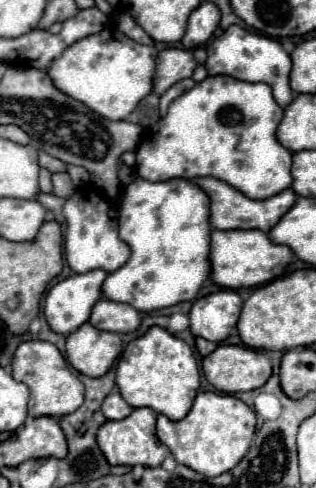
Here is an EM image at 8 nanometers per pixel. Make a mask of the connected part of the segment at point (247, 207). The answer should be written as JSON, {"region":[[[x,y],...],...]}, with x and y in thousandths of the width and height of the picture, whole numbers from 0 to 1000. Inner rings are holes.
{"region":[[[611,365],[604,369],[617,381],[630,381],[668,410],[668,443],[661,455],[674,467],[687,471],[744,471],[744,467],[820,467],[832,475],[851,475],[883,447],[927,422],[934,414],[934,398],[921,385],[896,389],[889,398],[870,398],[845,410],[794,410],[775,398],[763,398],[756,389],[737,389],[737,381],[725,381],[718,373],[699,373],[687,365]]]}

